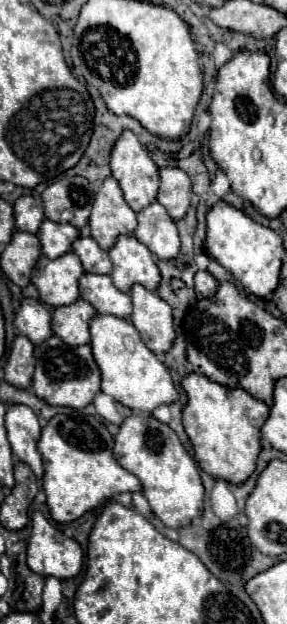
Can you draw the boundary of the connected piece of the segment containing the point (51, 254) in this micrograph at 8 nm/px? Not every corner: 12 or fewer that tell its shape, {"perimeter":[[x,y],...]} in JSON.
{"perimeter":[[45,219],[39,231],[43,255],[57,259],[71,251],[81,231],[71,223]]}

